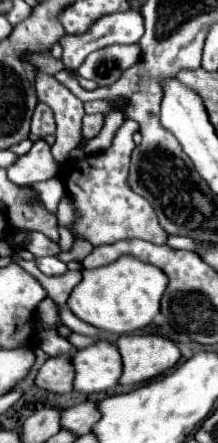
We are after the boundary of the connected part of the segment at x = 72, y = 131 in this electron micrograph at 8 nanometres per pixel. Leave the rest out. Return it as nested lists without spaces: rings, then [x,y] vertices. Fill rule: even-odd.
[[[47,73],[37,75],[35,89],[37,89],[37,99],[53,109],[57,131],[51,153],[59,163],[63,163],[69,159],[71,149],[75,149],[75,145],[79,143],[81,119],[85,115],[83,103],[67,87],[57,83],[57,79],[53,79]]]

